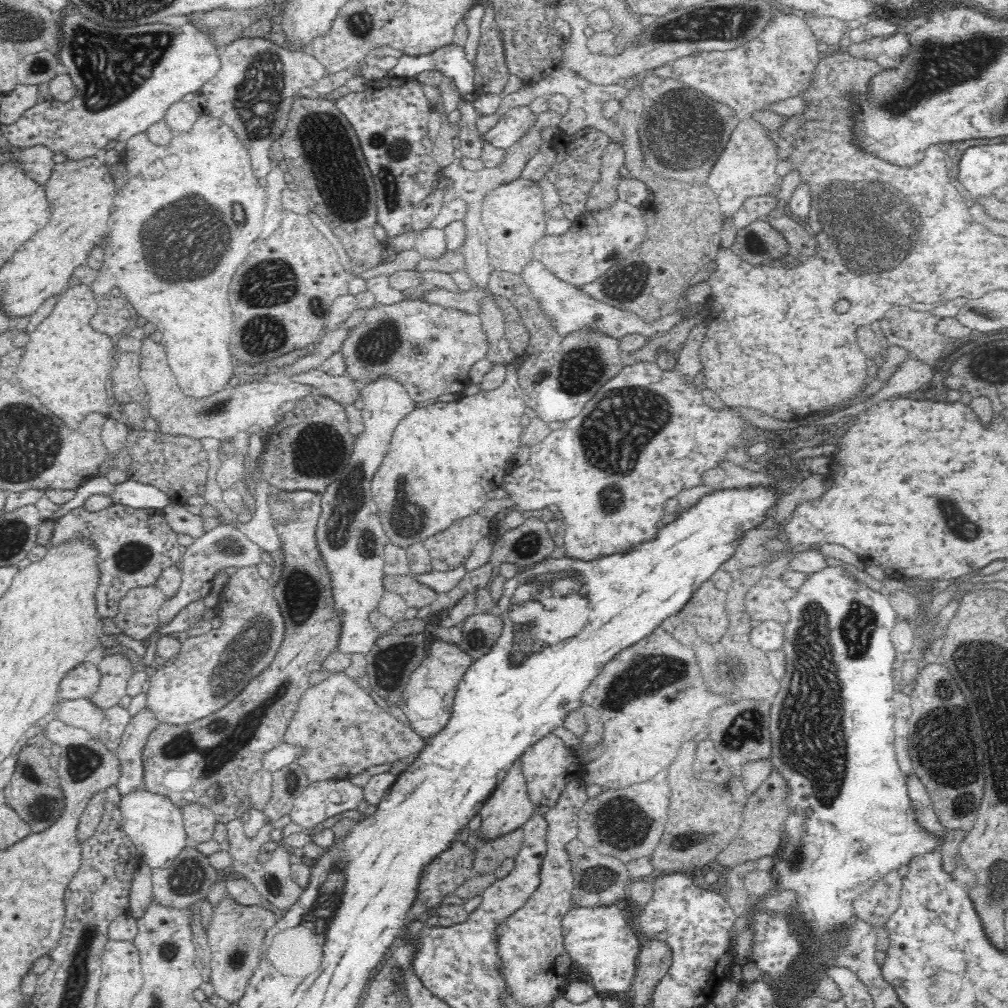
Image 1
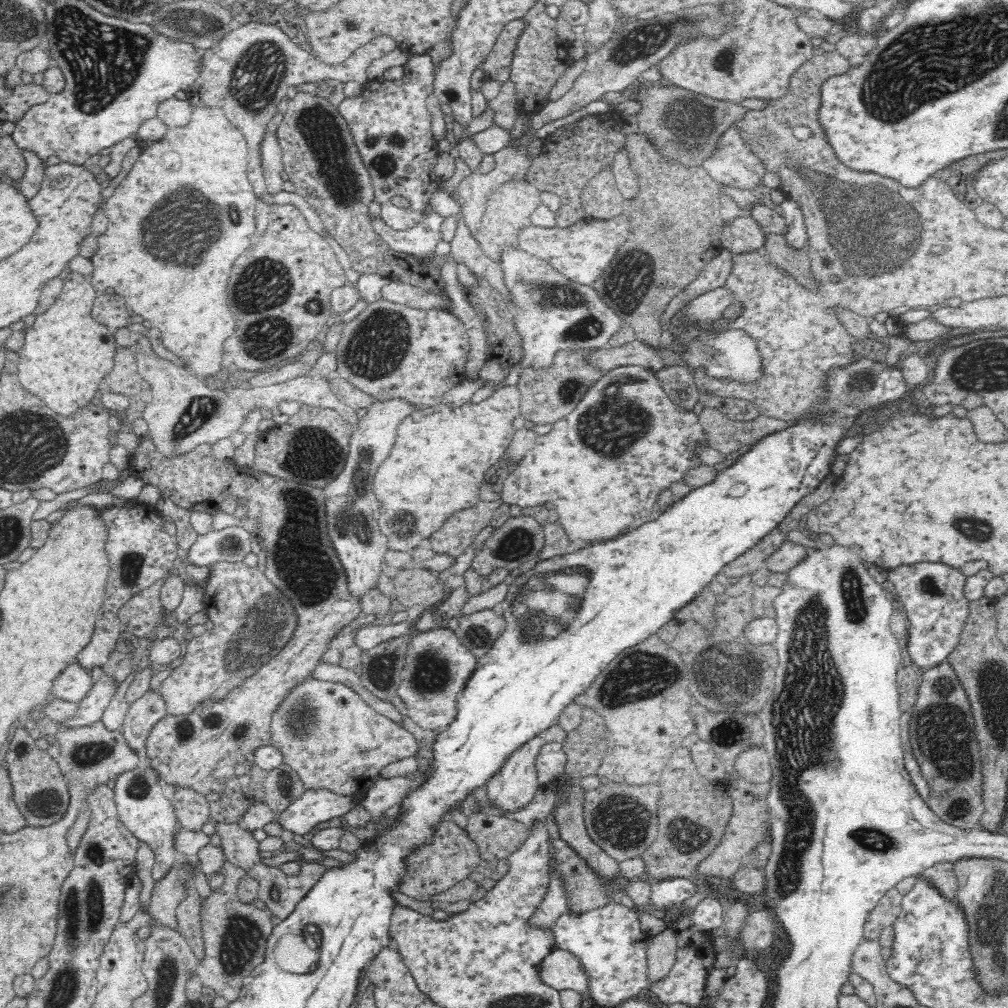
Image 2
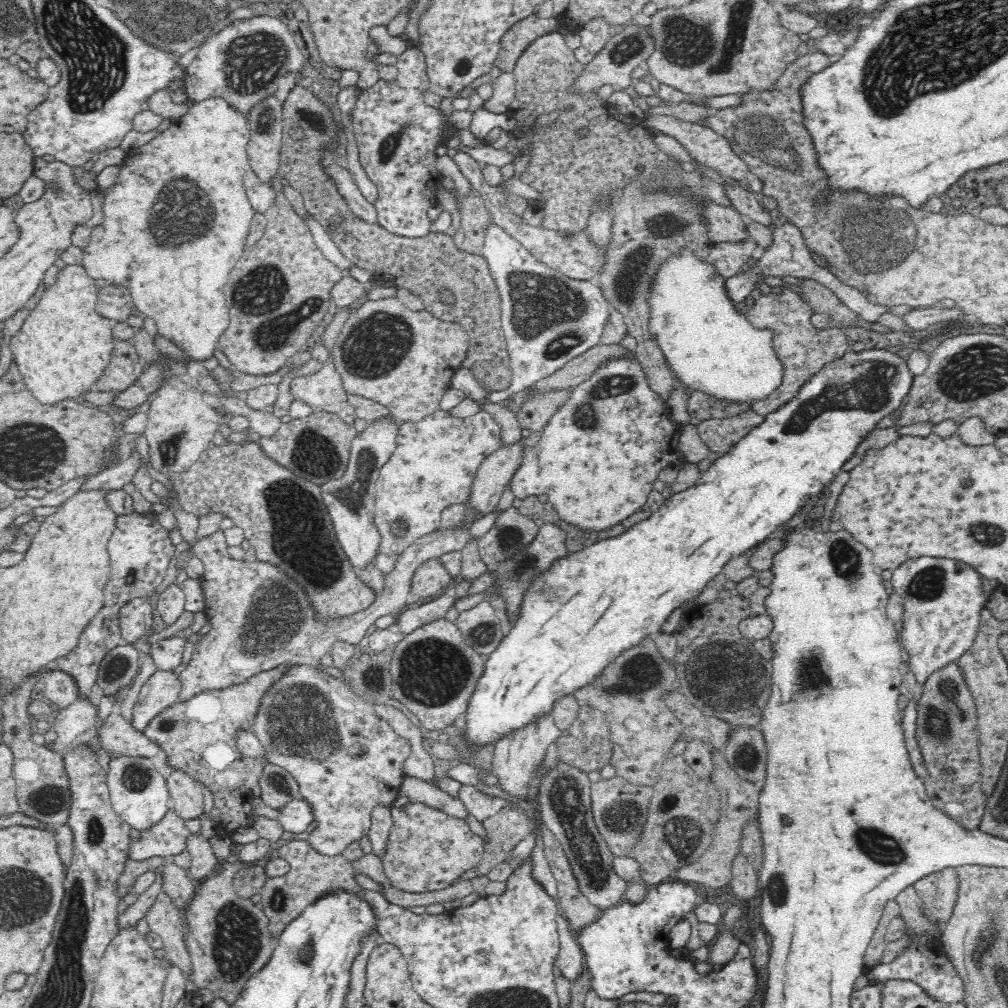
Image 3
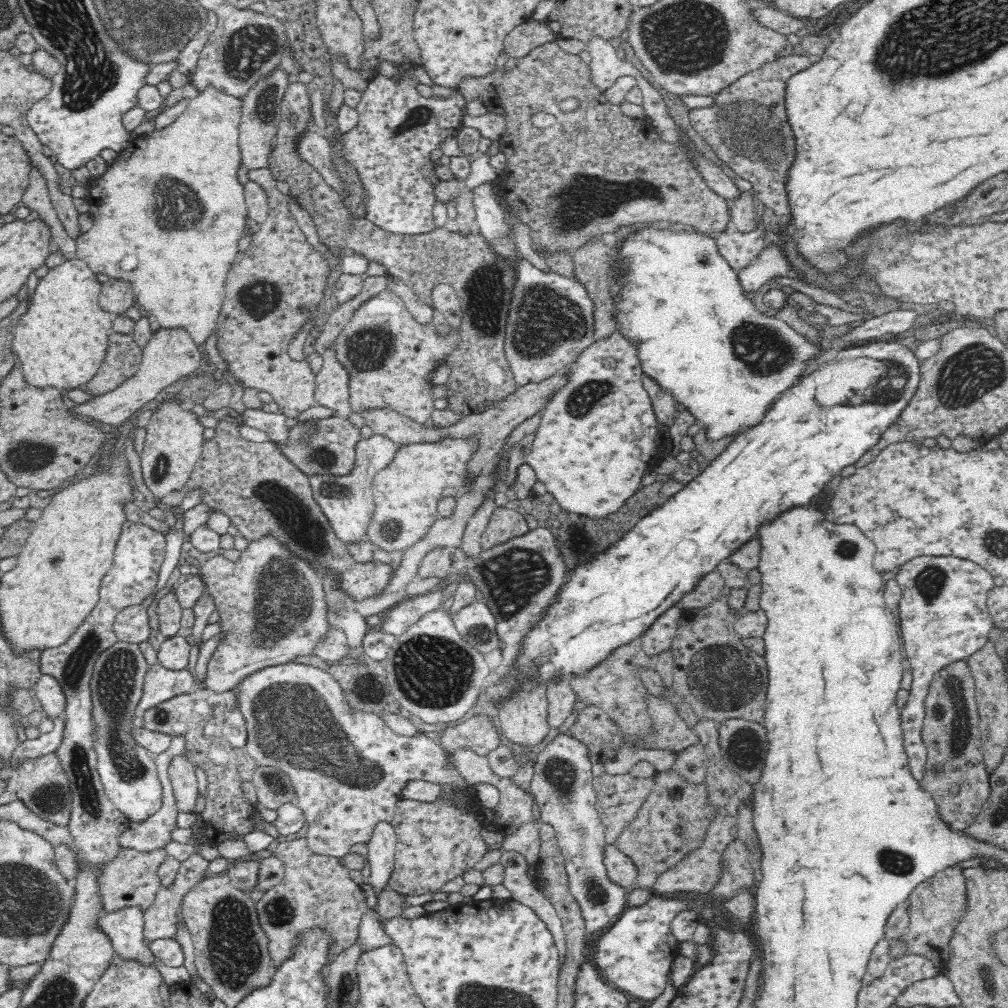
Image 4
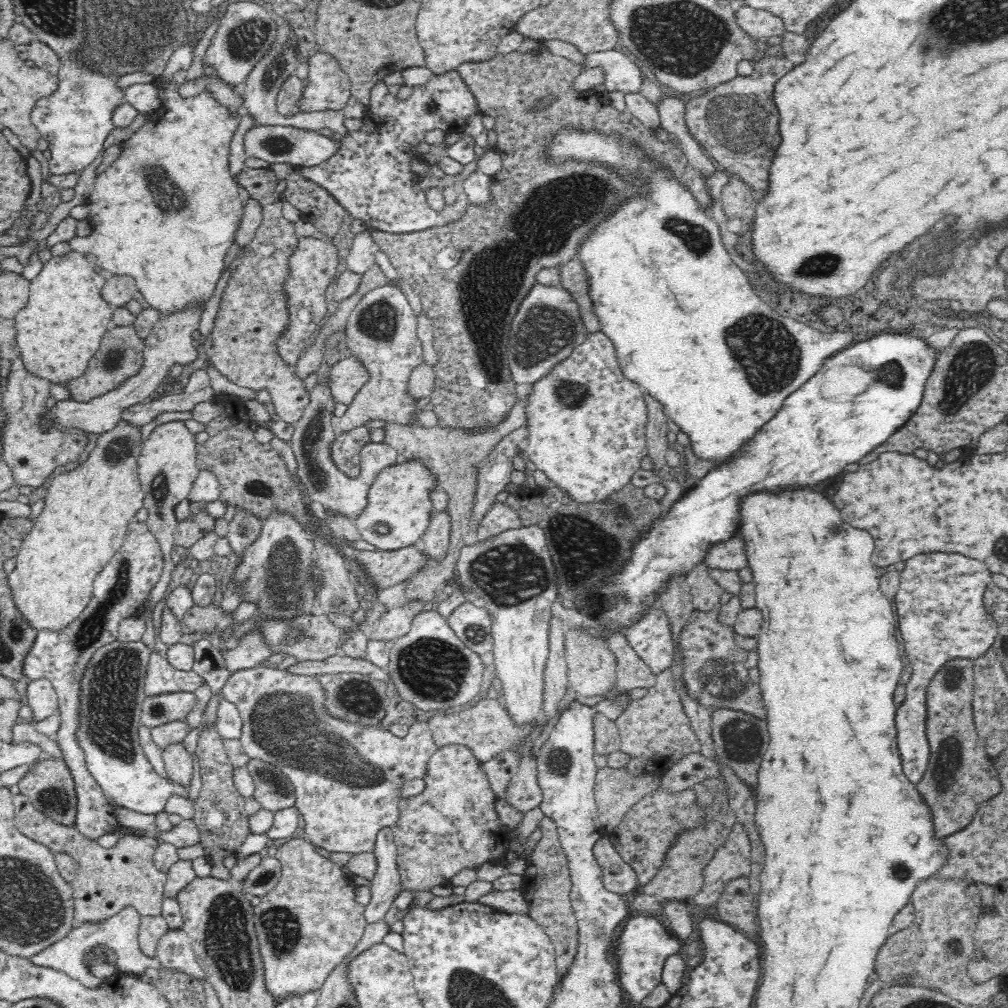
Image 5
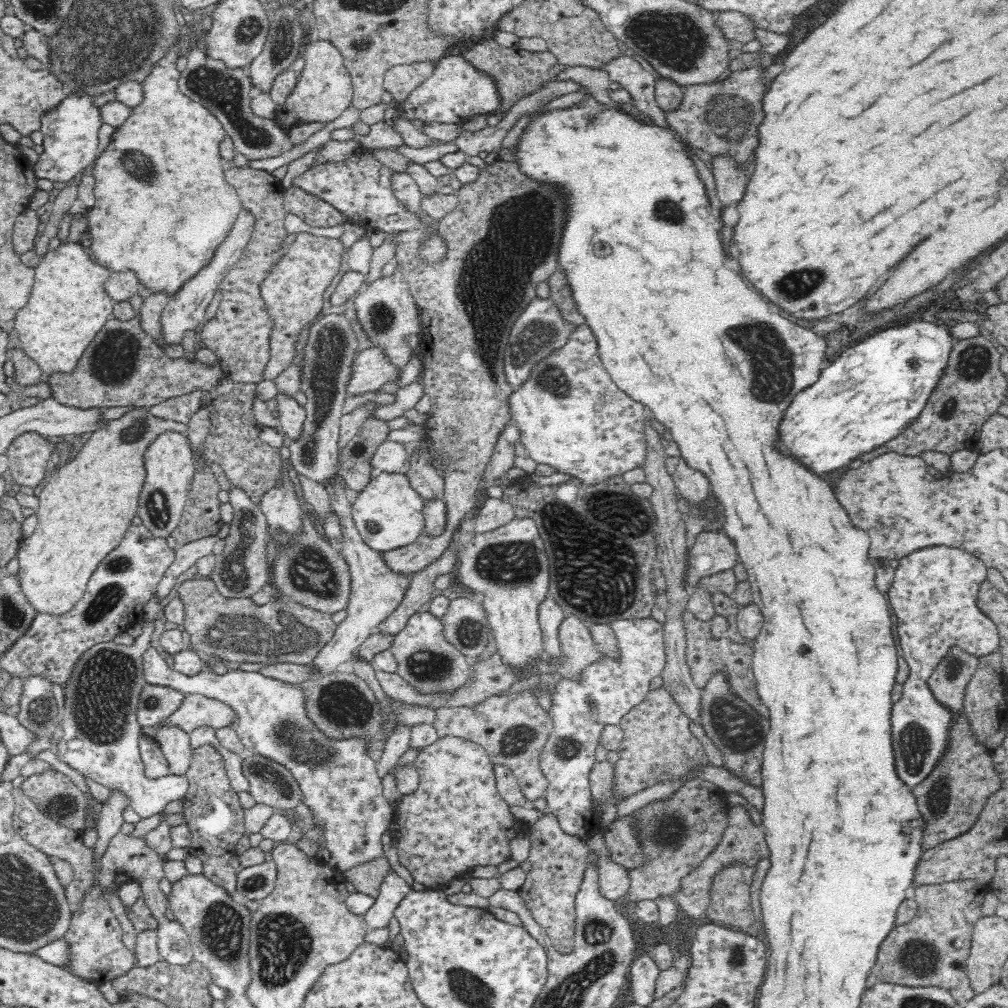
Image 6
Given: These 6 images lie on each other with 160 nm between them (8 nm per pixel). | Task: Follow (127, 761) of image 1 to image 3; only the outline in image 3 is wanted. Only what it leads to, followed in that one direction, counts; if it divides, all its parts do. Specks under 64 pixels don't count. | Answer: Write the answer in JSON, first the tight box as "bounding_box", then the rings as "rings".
{"bounding_box":[131,670,180,734],"rings":[[[157,670],[148,678],[148,682],[142,686],[132,710],[131,724],[136,732],[140,734],[144,733],[146,727],[158,716],[158,714],[160,714],[160,712],[164,712],[166,708],[170,708],[170,706],[179,702],[178,693],[180,690],[180,683],[177,676],[178,674],[174,671]]]}

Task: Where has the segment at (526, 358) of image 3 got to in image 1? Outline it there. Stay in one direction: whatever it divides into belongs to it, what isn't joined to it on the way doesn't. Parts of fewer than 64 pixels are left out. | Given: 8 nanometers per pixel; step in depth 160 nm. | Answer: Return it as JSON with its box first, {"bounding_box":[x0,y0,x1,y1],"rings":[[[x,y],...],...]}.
{"bounding_box":[520,261,687,339],"rings":[[[540,261],[528,263],[520,275],[527,284],[529,291],[532,292],[532,295],[536,295],[543,300],[544,312],[552,316],[560,332],[564,333],[564,335],[584,325],[588,325],[619,339],[632,334],[653,339],[663,336],[669,328],[671,329],[687,315],[687,306],[681,305],[677,315],[660,317],[649,321],[632,310],[619,309],[611,304],[586,296],[576,285],[555,278]]]}

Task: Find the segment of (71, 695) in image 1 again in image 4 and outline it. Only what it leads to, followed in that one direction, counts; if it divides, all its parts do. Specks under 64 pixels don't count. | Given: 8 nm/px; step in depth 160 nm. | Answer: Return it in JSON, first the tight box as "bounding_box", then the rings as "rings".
{"bounding_box":[35,673,66,718],"rings":[[[44,673],[35,686],[35,696],[47,718],[55,718],[66,710],[66,693],[55,676]]]}

